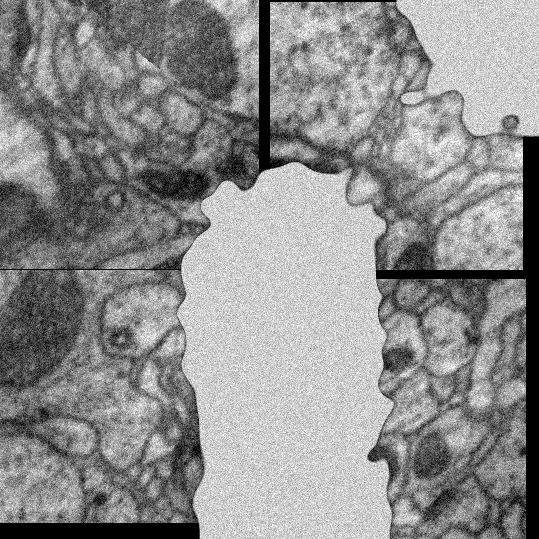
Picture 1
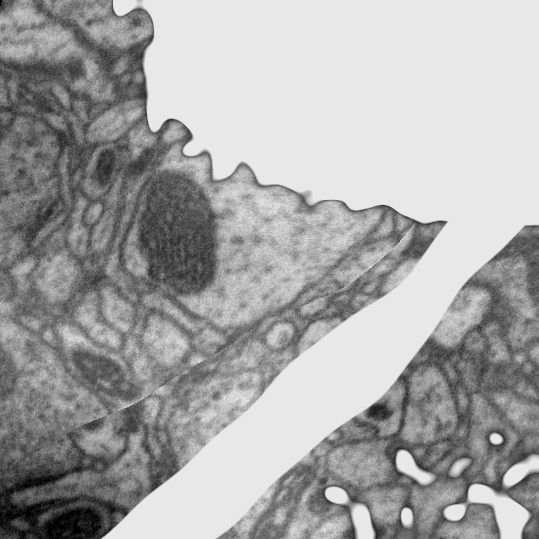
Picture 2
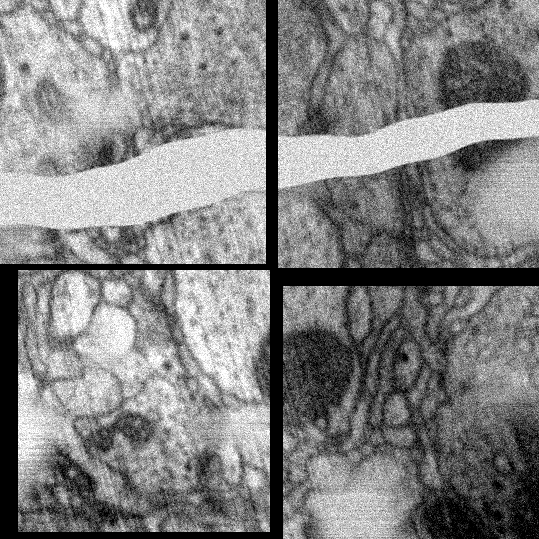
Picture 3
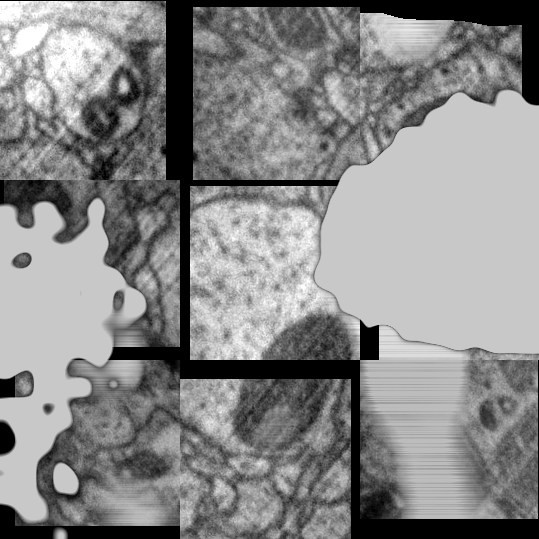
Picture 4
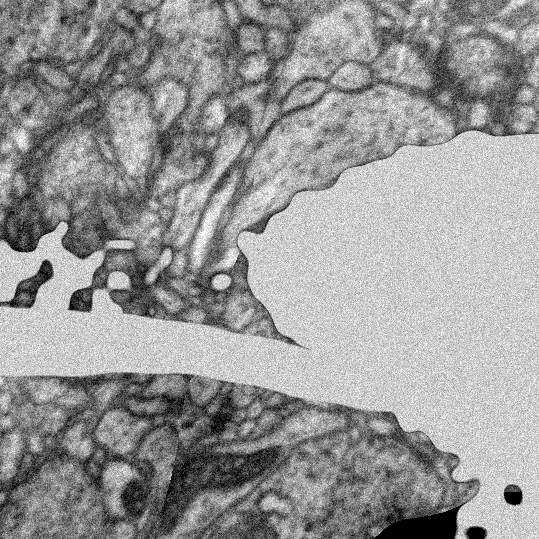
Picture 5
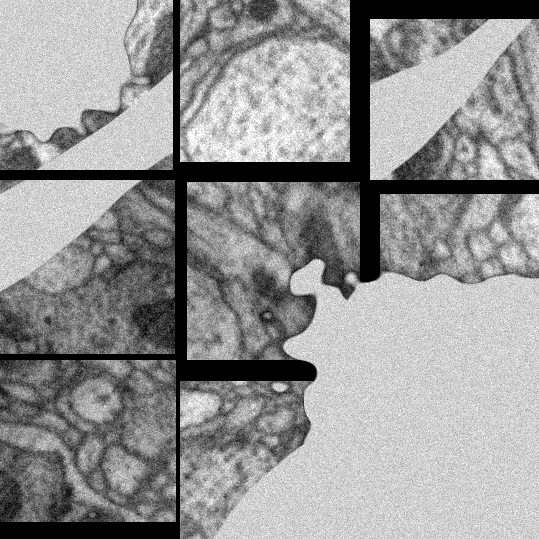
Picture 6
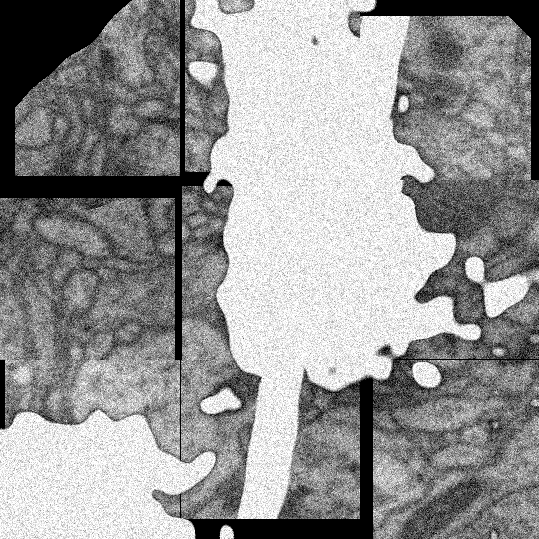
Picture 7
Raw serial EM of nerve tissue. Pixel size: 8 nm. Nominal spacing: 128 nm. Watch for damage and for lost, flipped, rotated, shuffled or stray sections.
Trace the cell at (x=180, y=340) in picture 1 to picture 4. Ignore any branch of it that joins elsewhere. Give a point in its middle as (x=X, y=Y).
(x=37, y=96)

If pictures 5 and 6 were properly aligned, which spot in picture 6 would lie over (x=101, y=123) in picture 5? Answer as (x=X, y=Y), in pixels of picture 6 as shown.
(x=44, y=297)

